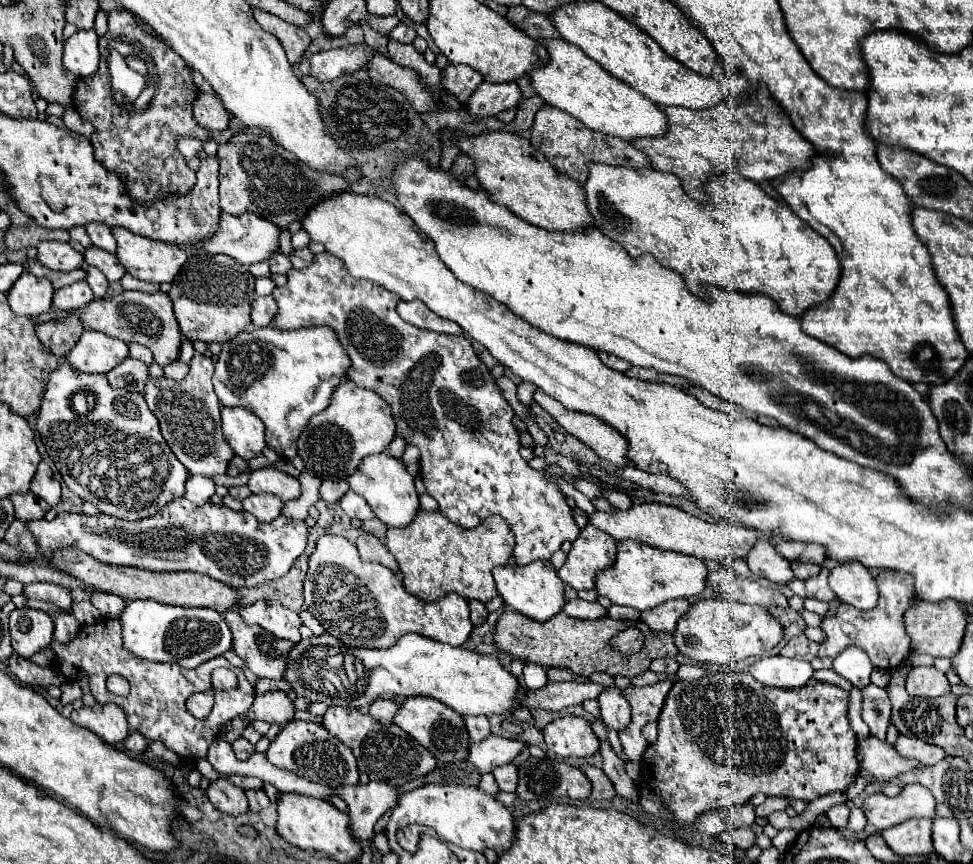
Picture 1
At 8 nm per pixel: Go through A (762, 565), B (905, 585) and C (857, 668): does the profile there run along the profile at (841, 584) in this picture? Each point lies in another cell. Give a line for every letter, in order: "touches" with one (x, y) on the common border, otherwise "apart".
A: apart
B: touches (866, 609)
C: apart

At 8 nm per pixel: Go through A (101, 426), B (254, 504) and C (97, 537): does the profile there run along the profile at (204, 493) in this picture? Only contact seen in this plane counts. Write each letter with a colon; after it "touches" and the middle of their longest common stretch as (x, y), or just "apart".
A: touches (184, 486)
B: apart
C: touches (195, 503)

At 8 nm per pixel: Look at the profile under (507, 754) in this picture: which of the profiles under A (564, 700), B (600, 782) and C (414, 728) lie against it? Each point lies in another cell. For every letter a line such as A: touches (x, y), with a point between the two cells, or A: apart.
A: apart
B: apart
C: touches (468, 751)

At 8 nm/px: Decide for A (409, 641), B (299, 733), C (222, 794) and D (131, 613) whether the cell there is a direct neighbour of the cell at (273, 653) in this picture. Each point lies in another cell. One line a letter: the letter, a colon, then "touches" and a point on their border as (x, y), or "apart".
A: touches (288, 660)
B: apart
C: apart
D: touches (229, 629)

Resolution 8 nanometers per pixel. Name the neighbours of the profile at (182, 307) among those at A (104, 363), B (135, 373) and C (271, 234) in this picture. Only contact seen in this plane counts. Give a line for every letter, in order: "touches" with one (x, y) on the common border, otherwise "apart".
A: apart
B: apart
C: touches (224, 253)

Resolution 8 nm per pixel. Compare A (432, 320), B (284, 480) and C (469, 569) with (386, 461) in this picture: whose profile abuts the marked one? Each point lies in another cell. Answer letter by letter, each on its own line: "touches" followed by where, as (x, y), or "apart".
A: apart
B: apart
C: touches (407, 524)

